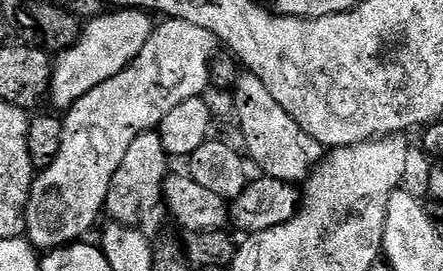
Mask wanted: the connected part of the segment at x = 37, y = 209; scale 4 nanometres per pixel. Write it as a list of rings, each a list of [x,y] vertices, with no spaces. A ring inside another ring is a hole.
[[[166,18],[164,21],[158,22],[153,28],[151,37],[147,41],[147,45],[143,45],[143,49],[139,53],[139,57],[135,57],[124,67],[118,75],[111,77],[111,81],[103,81],[103,85],[95,85],[95,89],[91,89],[91,93],[87,93],[87,97],[79,97],[79,101],[75,101],[72,107],[63,115],[63,145],[59,149],[59,157],[55,157],[55,161],[51,161],[49,167],[44,168],[34,178],[33,188],[31,189],[31,197],[27,201],[27,209],[25,210],[25,233],[24,238],[38,252],[44,253],[54,251],[60,247],[67,247],[70,243],[76,243],[84,240],[85,235],[97,223],[97,218],[102,218],[105,210],[105,202],[107,201],[107,189],[111,189],[111,177],[115,177],[115,169],[119,169],[123,165],[123,157],[127,157],[127,149],[131,149],[131,141],[135,141],[135,137],[139,137],[145,131],[152,131],[160,128],[163,117],[167,117],[167,113],[171,113],[171,109],[176,109],[179,105],[183,105],[183,101],[191,101],[199,99],[210,90],[209,85],[209,66],[214,55],[218,54],[219,44],[214,35],[207,29],[199,29],[199,25],[191,25],[191,21],[183,21],[182,19]]]

